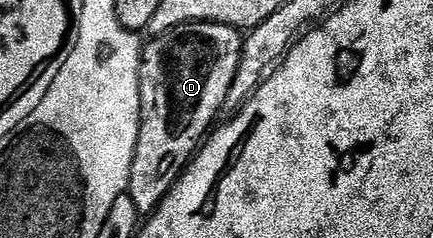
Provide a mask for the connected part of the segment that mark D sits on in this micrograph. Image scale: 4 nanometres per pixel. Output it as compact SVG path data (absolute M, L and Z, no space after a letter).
M189 22L162 34L158 38L150 38L142 48L142 63L140 64L140 108L142 119L140 120L140 132L136 140L136 152L132 160L132 172L130 173L130 189L128 191L132 204L136 204L139 215L149 216L158 209L158 206L168 196L168 192L176 183L183 170L190 165L192 155L201 147L204 139L211 133L215 125L214 117L223 113L222 105L228 96L228 88L232 88L232 80L236 80L236 68L240 68L240 56L242 55L243 35L236 28L216 24L215 22Z

